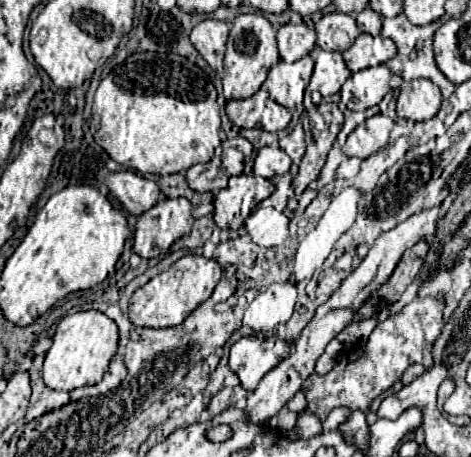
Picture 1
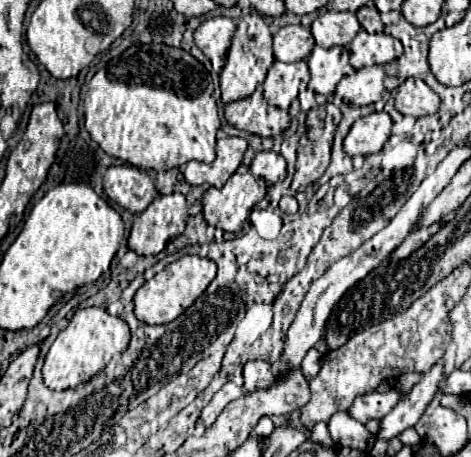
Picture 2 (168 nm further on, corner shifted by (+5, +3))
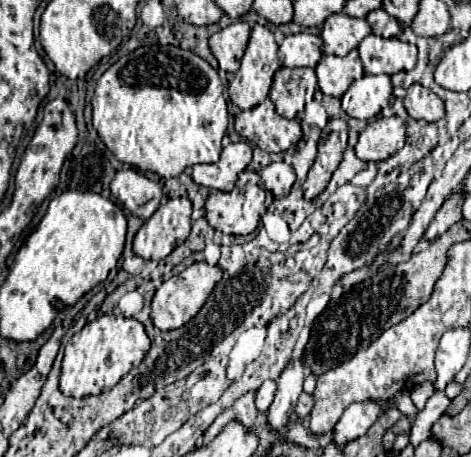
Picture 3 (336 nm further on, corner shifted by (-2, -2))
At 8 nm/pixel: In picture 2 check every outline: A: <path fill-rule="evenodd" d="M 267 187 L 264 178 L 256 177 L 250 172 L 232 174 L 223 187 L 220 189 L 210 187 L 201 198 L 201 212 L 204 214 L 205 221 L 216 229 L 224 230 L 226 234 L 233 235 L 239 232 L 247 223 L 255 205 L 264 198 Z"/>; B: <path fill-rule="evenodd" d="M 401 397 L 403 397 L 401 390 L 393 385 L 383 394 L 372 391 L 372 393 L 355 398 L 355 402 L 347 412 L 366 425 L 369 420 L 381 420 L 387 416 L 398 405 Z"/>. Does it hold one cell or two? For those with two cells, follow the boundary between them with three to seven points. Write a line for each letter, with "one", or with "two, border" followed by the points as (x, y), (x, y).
A: one
B: one

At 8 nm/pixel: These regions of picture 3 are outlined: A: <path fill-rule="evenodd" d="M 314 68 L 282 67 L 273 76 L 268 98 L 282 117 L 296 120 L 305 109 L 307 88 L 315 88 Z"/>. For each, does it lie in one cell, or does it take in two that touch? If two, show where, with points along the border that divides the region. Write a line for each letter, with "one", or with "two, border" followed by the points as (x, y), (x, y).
A: one

